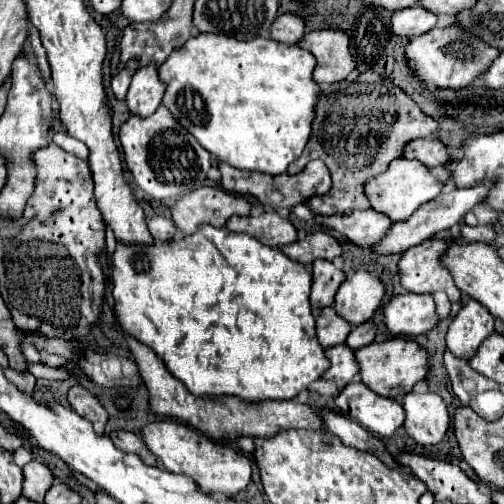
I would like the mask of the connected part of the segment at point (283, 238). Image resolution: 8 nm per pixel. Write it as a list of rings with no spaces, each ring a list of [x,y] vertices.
[[[274,210],[265,212],[258,217],[249,216],[244,222],[241,218],[232,216],[226,226],[232,232],[254,236],[270,248],[278,248],[278,246],[298,240],[298,230],[294,228],[294,224]]]

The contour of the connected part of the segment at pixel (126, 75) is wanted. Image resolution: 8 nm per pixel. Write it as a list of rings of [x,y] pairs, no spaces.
[[[128,62],[122,70],[118,70],[112,78],[112,92],[118,100],[124,100],[126,98],[126,92],[128,92],[128,86],[130,86],[130,78],[132,74],[138,70],[138,62]]]

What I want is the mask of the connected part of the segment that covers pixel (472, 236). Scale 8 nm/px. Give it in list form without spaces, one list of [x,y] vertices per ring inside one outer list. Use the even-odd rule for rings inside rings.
[[[466,224],[460,226],[460,236],[464,240],[476,240],[476,242],[486,242],[486,244],[492,244],[494,238],[496,238],[496,232],[490,224],[486,226],[476,226],[476,228],[470,228]]]

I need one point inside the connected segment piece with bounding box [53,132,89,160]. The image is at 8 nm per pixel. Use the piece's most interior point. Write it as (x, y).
(66, 142)

